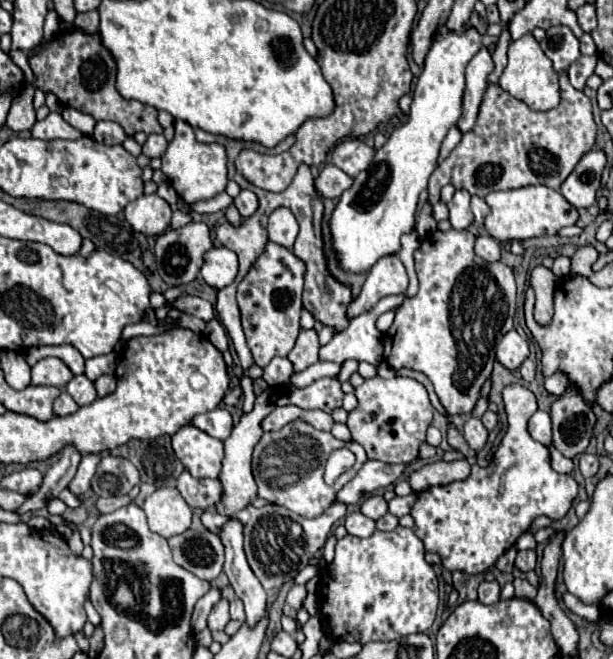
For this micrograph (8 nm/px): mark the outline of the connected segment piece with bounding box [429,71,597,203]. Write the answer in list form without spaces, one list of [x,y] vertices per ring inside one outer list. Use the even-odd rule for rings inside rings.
[[[565,71],[559,73],[559,85],[563,87],[563,101],[549,111],[531,111],[499,85],[487,85],[475,127],[463,133],[459,145],[429,177],[429,201],[437,203],[441,187],[449,183],[479,197],[525,185],[547,185],[559,191],[579,159],[593,149],[597,137],[589,97],[569,83]]]

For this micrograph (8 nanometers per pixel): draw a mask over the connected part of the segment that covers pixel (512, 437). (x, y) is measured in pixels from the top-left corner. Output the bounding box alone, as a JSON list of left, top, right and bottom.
[411,385,577,575]

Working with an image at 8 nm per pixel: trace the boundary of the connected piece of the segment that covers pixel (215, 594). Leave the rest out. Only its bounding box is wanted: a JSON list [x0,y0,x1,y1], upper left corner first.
[191,587,221,633]

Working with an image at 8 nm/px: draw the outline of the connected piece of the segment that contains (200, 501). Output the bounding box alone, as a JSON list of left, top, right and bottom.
[177,471,223,509]

